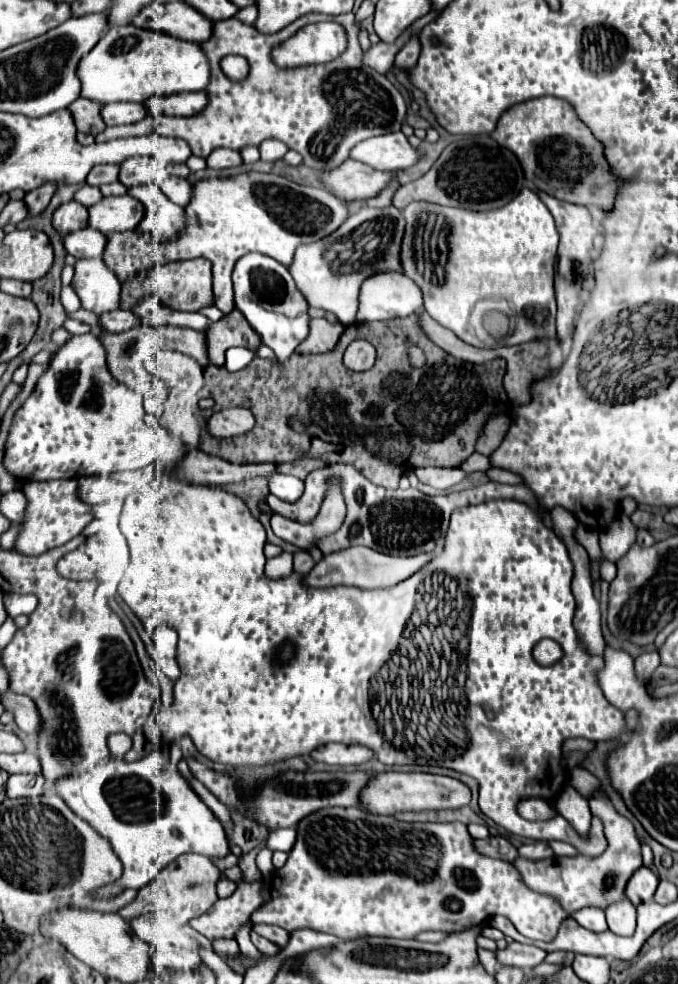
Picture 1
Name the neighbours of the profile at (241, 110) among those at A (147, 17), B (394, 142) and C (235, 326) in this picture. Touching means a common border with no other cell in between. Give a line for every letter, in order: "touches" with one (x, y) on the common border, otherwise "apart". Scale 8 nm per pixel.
A: touches (210, 36)
B: touches (372, 136)
C: apart

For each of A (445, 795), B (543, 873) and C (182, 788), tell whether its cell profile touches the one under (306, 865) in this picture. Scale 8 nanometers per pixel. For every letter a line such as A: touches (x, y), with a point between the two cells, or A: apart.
A: touches (376, 814)
B: touches (540, 892)
C: apart

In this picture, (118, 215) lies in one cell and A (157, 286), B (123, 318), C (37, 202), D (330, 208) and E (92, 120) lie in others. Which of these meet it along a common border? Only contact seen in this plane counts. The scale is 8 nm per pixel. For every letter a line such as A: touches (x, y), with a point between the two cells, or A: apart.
A: apart
B: apart
C: apart
D: touches (121, 231)
E: apart

